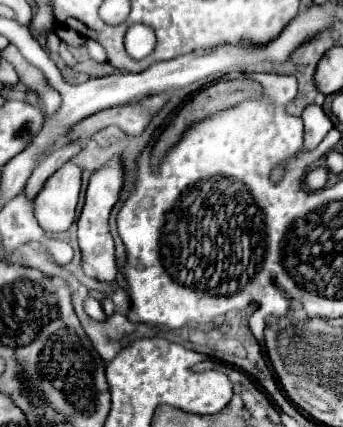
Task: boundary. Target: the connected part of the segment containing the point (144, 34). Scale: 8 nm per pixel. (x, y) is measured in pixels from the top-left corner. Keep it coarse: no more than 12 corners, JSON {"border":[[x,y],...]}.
{"border":[[130,25],[124,47],[132,59],[144,59],[156,47],[154,31]]}

